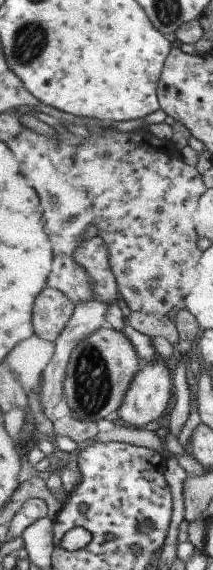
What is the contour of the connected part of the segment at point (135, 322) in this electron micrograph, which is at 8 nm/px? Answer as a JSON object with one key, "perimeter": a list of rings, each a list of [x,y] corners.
{"perimeter":[[[136,311],[125,312],[126,324],[130,325],[134,330],[138,330],[142,334],[149,337],[163,337],[173,348],[179,348],[177,332],[173,321],[171,322],[166,316],[158,316],[158,314],[144,314]]]}

